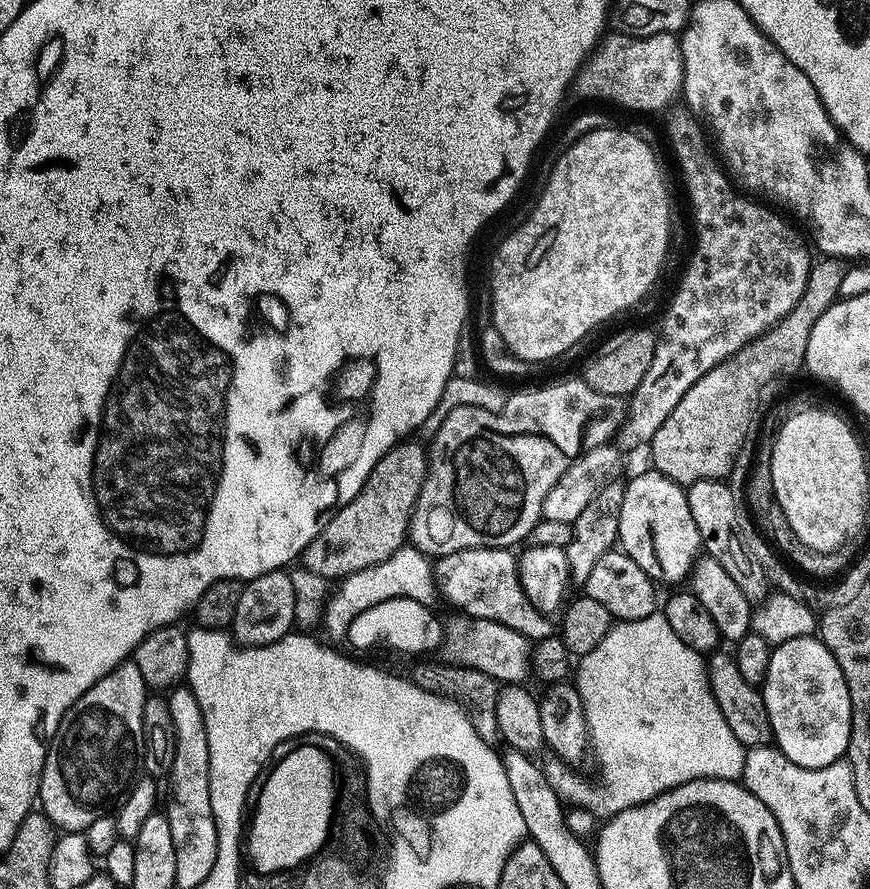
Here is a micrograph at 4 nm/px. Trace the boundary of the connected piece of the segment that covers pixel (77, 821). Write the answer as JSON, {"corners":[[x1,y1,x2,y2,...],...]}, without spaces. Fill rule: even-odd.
{"corners":[[125,662,119,664,114,670,110,670,103,676,94,686,90,686,90,690,86,690,86,694,82,694,82,698,78,698,71,706,70,710,64,713,62,722,60,723,60,731,52,737,48,744,48,757,44,763,44,769,40,775,40,794,38,797,39,807,45,816,52,821,57,829,63,830,65,833,83,833,89,828,100,816,109,815,124,800,133,788,133,784,138,779,139,768,146,760,146,727,144,725,144,704,150,697,150,689,145,684,142,673,138,670,138,666,133,662]]}

